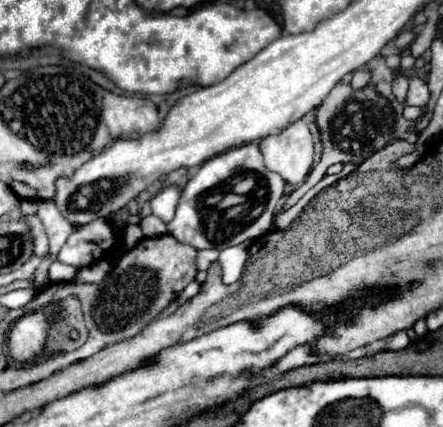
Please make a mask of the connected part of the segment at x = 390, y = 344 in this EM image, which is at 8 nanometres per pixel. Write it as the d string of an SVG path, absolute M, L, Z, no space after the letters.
M399 331L399 333L395 333L393 337L389 337L389 339L387 339L387 345L385 345L385 349L401 351L401 349L405 349L409 343L411 343L411 341L409 341L409 337L405 335L405 331Z

